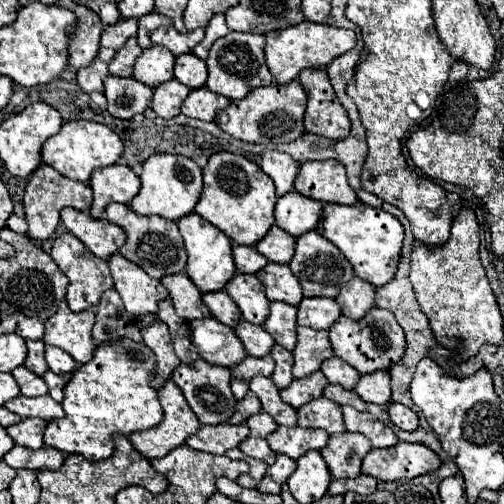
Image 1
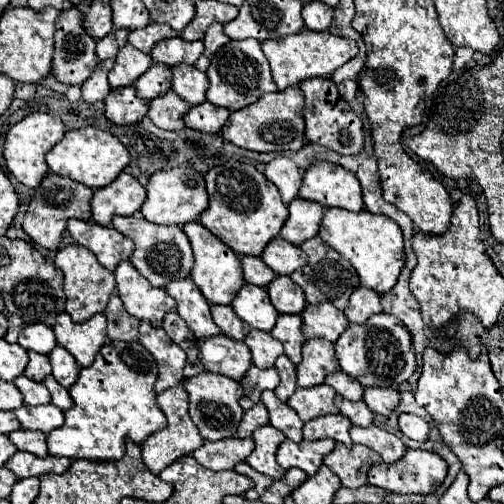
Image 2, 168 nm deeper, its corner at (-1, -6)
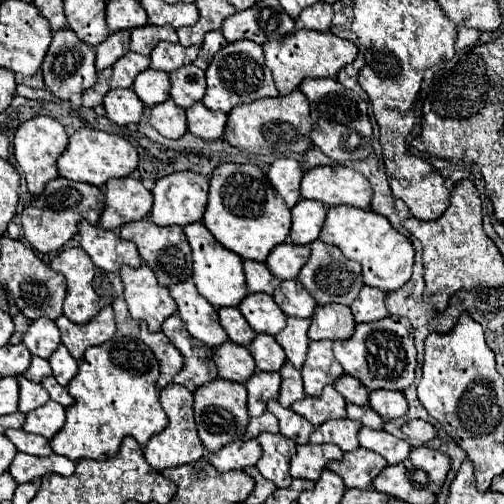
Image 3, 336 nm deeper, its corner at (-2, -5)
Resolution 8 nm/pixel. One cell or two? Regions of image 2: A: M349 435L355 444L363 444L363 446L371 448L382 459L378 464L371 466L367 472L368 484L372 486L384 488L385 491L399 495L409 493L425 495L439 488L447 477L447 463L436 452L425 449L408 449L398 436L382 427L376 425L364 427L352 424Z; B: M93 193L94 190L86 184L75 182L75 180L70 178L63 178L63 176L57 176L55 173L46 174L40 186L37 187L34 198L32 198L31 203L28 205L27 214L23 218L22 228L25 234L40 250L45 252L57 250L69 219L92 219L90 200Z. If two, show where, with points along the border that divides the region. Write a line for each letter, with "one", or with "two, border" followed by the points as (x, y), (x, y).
A: two, border (407, 448), (398, 459), (391, 462), (382, 461)
B: one

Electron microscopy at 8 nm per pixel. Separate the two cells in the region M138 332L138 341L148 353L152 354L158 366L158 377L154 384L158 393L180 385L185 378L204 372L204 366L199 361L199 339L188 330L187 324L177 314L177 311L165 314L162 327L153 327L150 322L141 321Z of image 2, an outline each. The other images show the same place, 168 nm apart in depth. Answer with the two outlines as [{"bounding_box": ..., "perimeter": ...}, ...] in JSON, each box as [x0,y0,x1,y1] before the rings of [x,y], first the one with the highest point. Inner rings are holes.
[{"bounding_box":[162,311,204,378],"perimeter":[[[177,311],[165,314],[162,327],[167,336],[186,352],[185,378],[191,378],[204,372],[204,366],[199,361],[199,339],[188,330],[187,324],[177,314]]]},{"bounding_box":[138,321,186,393],"perimeter":[[[141,321],[138,332],[138,341],[152,354],[158,366],[155,390],[160,393],[180,385],[185,379],[186,352],[167,336],[163,327],[153,327],[150,322]]]}]

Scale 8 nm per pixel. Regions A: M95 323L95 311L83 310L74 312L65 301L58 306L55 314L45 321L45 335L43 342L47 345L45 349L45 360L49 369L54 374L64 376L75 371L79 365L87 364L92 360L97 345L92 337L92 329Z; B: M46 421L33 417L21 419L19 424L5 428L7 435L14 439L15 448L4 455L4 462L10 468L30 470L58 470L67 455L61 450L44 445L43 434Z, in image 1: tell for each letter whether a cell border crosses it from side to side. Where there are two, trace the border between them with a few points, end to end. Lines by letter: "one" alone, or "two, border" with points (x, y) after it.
A: two, border (47, 345), (60, 347), (78, 365)
B: two, border (15, 445), (25, 445), (31, 449), (38, 449), (44, 445)

